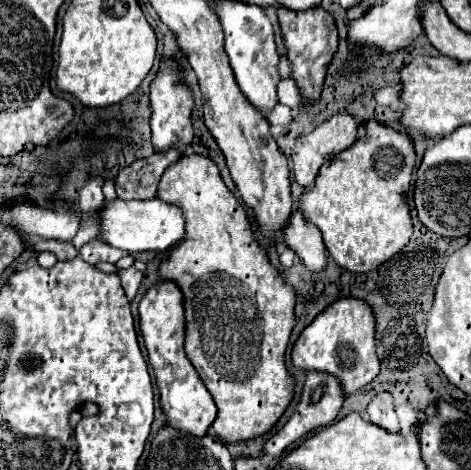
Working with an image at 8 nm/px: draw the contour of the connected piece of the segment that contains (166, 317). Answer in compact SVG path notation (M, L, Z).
M158 280L148 288L140 300L140 330L144 346L148 350L150 366L154 368L156 386L160 388L160 406L172 428L190 432L192 436L204 436L216 418L216 404L208 388L202 384L192 362L184 352L184 296L172 280Z

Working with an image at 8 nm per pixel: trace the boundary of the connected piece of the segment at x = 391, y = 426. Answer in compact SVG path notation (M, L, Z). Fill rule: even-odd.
M378 394L370 406L368 406L368 420L388 432L400 432L400 424L398 424L398 416L394 412L394 404L392 404L392 396L390 394Z

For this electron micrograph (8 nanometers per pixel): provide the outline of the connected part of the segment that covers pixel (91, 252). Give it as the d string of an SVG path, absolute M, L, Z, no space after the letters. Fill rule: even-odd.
M90 240L78 250L80 258L88 264L98 264L98 262L118 262L122 256L128 252L120 252L118 248L110 248L104 240Z

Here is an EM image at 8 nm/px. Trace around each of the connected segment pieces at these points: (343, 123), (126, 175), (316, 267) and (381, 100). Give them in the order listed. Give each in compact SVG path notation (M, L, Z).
M334 114L332 118L328 118L326 122L322 122L320 126L316 126L312 132L302 134L296 138L296 144L292 148L292 170L294 170L294 180L304 186L310 188L314 184L314 178L320 170L320 166L324 164L326 156L334 156L342 150L346 150L348 146L354 144L354 140L358 138L358 122L350 116L350 114Z
M156 152L150 158L136 160L116 176L116 194L120 200L150 200L156 198L158 182L164 170L178 162L178 152Z
M298 208L292 210L292 216L286 224L286 228L282 230L284 240L290 248L294 248L294 252L300 256L300 260L312 270L312 272L320 272L326 264L326 248L322 242L322 234L320 230L308 222L302 212Z
M402 86L382 88L374 94L374 98L376 98L376 102L378 102L378 104L386 104L386 106L390 106L392 102L396 102L396 98L400 96L400 92L402 92Z

